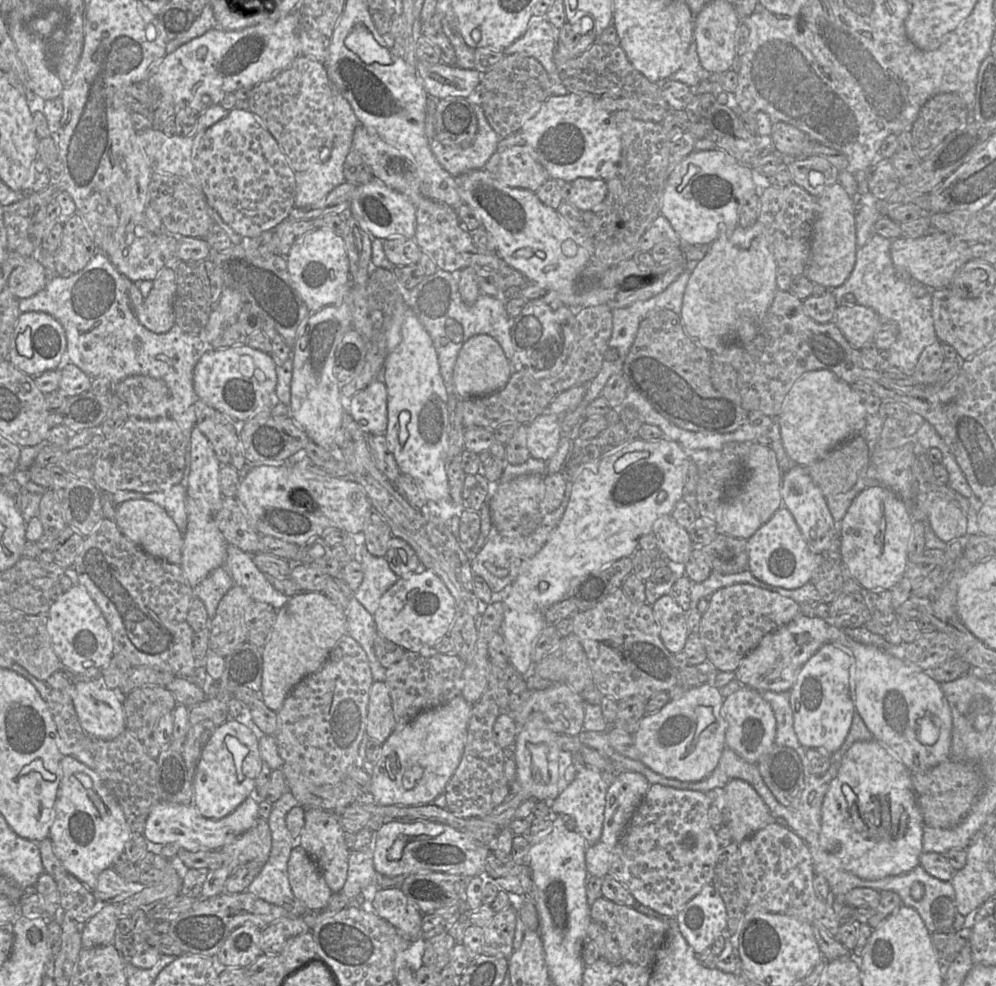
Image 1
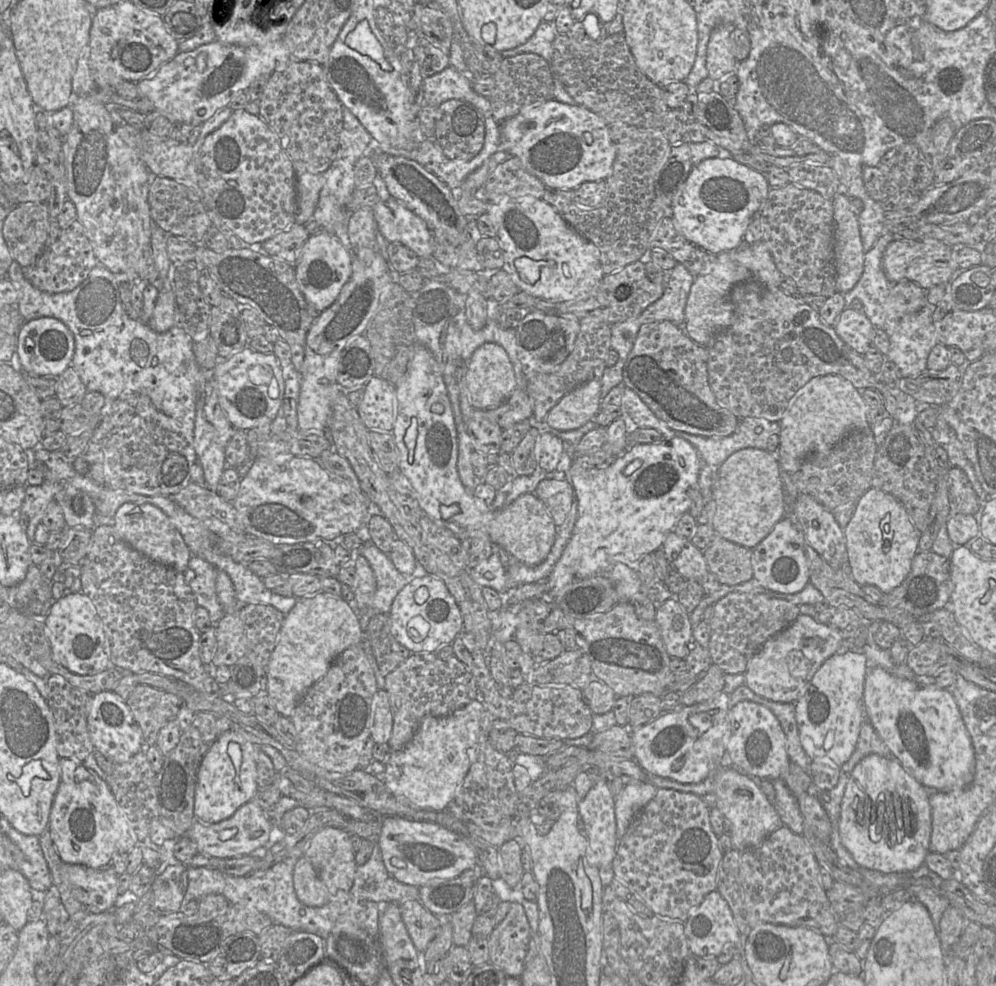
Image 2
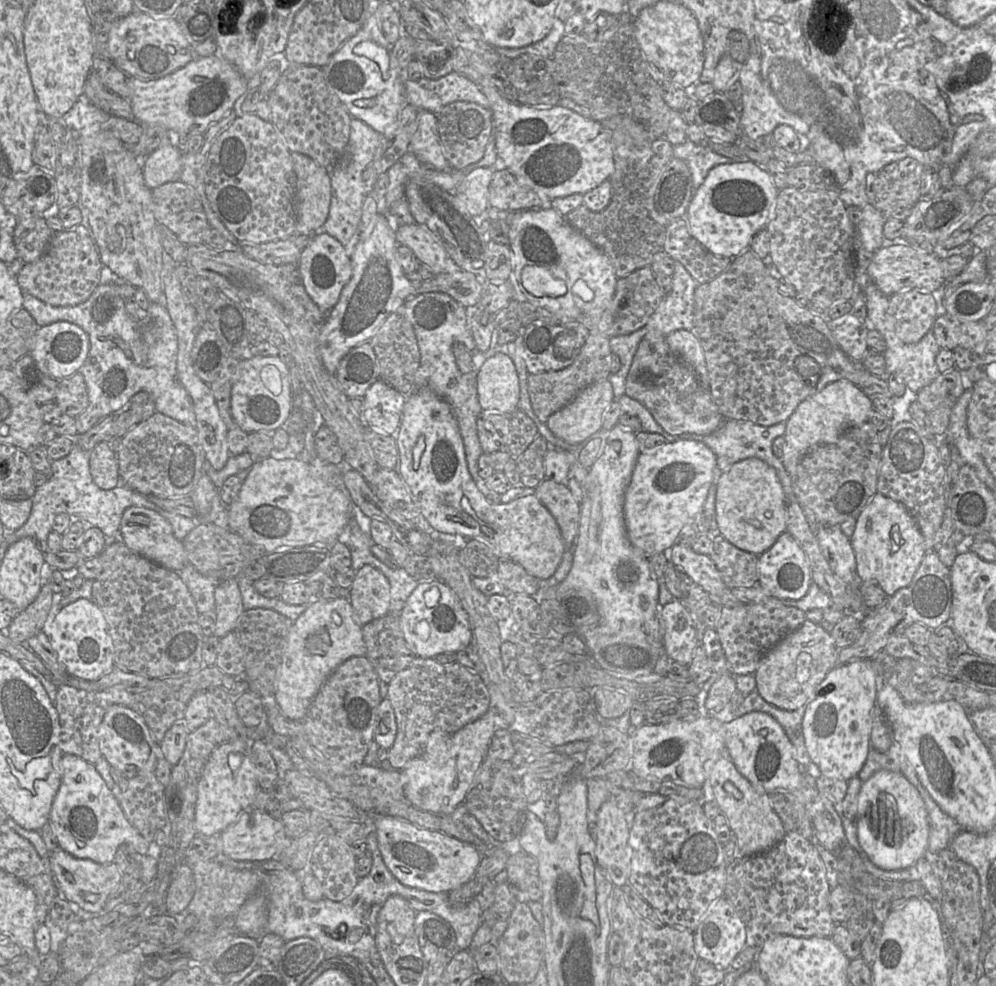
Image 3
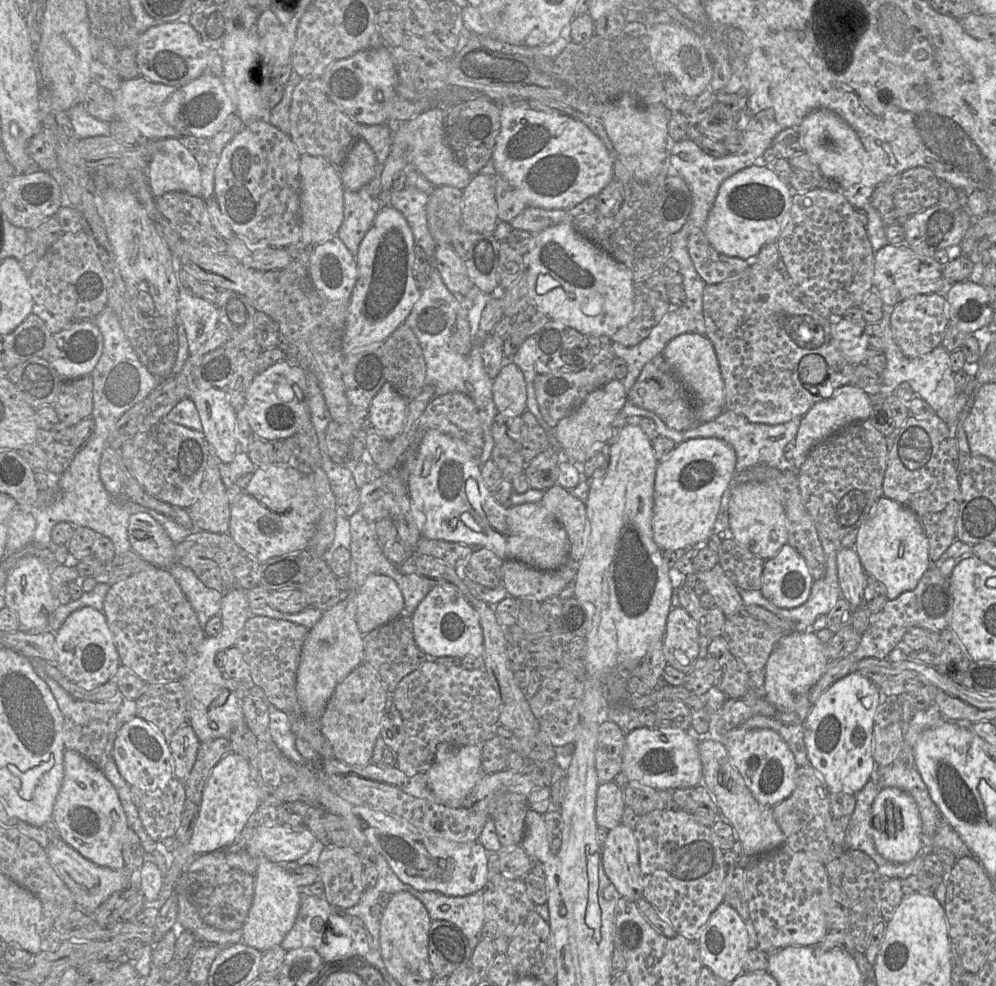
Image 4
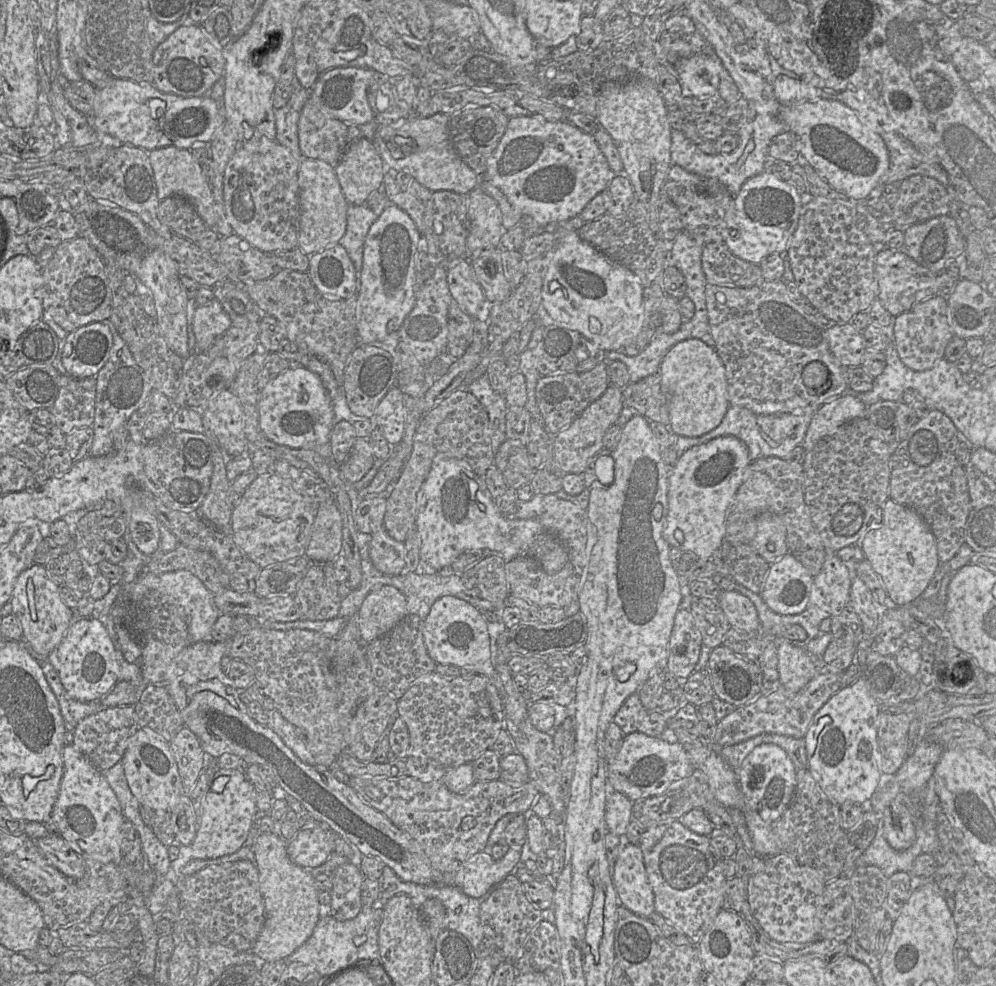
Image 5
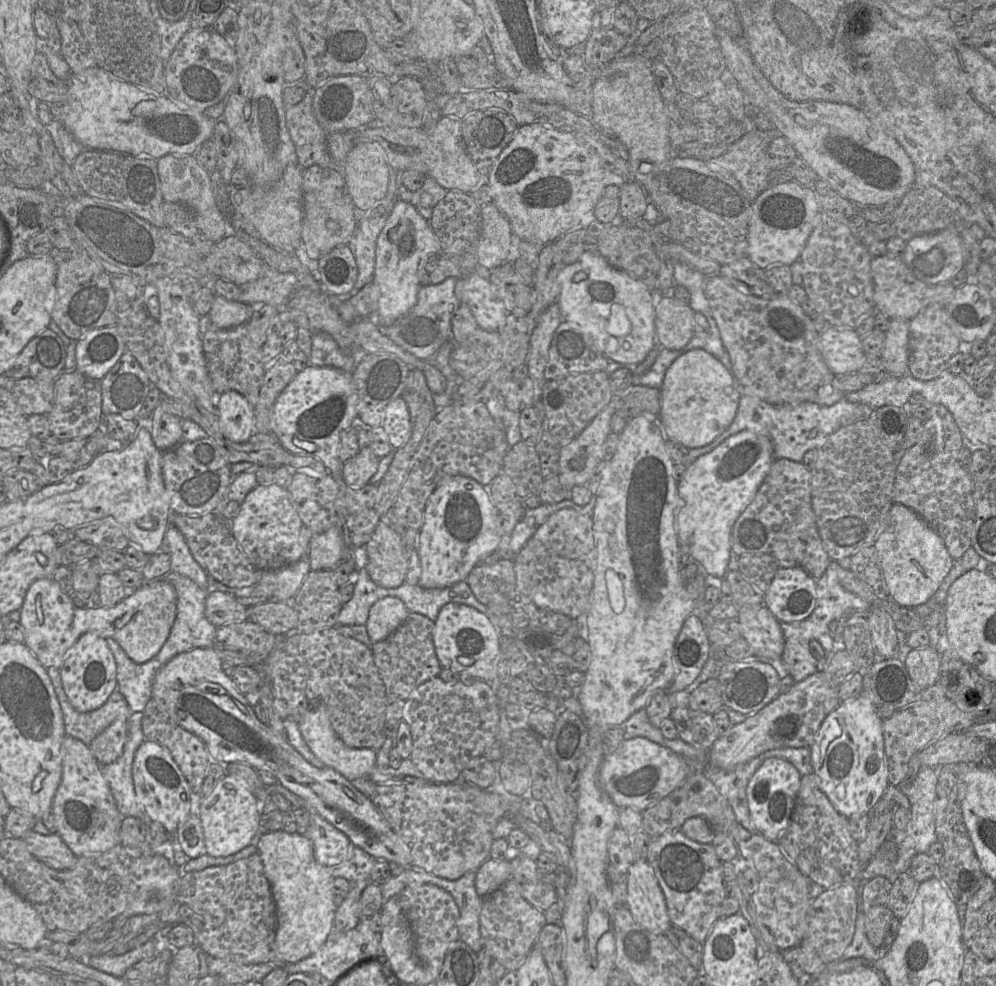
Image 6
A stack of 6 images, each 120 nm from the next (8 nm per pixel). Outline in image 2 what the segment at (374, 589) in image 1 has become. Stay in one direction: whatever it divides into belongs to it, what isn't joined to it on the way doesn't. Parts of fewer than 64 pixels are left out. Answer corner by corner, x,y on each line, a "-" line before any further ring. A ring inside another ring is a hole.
370,540
361,544
358,553
369,562
373,570
376,591
370,601
370,608
357,611
368,612
371,616
388,614
396,595
412,580
412,575
400,573
388,555
381,552

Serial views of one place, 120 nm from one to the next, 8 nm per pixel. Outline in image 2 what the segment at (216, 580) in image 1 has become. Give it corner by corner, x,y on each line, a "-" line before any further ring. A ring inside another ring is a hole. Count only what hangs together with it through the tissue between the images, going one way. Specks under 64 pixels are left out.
191,556
184,572
185,580
192,590
197,606
208,611
212,624
223,616
224,609
218,601
215,583
218,569
197,556

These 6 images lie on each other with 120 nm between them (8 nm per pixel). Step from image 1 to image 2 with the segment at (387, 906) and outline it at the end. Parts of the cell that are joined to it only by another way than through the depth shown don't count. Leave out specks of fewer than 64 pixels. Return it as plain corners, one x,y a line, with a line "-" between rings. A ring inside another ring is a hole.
420,901
399,904
401,918
416,950
423,953
439,931
441,919
428,911

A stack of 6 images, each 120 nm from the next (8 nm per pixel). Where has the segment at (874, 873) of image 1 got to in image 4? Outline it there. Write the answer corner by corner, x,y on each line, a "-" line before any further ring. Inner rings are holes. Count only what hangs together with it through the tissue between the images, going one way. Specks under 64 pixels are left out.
886,787
879,790
871,808
871,836
877,852
886,860
906,863
922,849
922,824
917,805
904,791

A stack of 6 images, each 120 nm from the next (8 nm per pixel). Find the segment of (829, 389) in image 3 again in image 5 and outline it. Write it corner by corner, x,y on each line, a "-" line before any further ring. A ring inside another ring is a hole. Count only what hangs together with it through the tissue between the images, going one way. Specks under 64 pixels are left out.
846,392
823,404
814,413
802,447
809,452
825,436
832,435
848,422
866,416
867,406
853,392

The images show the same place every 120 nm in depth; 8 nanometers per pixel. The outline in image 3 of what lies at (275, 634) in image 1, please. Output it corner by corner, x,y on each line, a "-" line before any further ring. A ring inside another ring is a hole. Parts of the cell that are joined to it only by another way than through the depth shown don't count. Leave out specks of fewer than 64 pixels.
314,598
293,622
282,653
275,680
274,699
281,713
290,720
303,721
332,672
351,657
365,656
362,626
356,621
348,599

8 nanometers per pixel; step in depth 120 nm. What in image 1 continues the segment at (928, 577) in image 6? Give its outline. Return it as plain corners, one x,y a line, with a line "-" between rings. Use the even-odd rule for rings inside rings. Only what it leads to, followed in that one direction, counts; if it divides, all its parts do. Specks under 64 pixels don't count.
883,485
867,487
855,497
842,520
841,554
850,575
863,588
888,590
902,579
913,522
903,500

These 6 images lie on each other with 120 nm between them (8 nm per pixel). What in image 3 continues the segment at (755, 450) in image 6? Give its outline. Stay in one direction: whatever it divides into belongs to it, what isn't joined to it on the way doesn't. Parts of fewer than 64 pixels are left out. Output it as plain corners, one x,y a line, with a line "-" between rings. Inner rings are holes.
678,439
640,453
624,495
624,522
630,543
646,558
671,548
682,528
704,511
717,467
716,456
703,442

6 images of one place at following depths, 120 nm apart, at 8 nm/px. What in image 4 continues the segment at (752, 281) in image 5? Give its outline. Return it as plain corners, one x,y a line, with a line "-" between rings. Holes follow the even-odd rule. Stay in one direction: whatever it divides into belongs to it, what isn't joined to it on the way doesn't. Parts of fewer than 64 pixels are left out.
695,229
689,236
687,249
695,270
706,284
723,282
750,265
749,261
715,250
701,229

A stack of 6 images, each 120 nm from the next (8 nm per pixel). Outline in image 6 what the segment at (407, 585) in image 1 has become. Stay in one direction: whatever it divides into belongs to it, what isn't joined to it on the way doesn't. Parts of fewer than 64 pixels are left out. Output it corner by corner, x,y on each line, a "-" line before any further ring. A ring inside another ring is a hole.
450,602
441,608
434,623
433,642
442,668
448,668
456,673
467,673
484,680
496,693
496,688
501,685
497,680
501,637
489,618
471,606

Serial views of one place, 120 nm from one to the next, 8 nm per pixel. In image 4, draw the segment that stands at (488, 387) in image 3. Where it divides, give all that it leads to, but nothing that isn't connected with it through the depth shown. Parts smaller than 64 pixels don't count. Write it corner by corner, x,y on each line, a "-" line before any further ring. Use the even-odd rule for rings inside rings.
511,360
493,379
493,400
498,413
521,416
526,411
526,383
520,368

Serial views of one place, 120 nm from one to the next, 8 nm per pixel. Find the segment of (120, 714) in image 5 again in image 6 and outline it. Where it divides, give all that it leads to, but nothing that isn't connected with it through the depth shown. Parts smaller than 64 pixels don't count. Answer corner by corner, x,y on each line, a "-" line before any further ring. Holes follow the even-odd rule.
115,720
89,744
100,765
115,762
123,753
128,735
128,720

